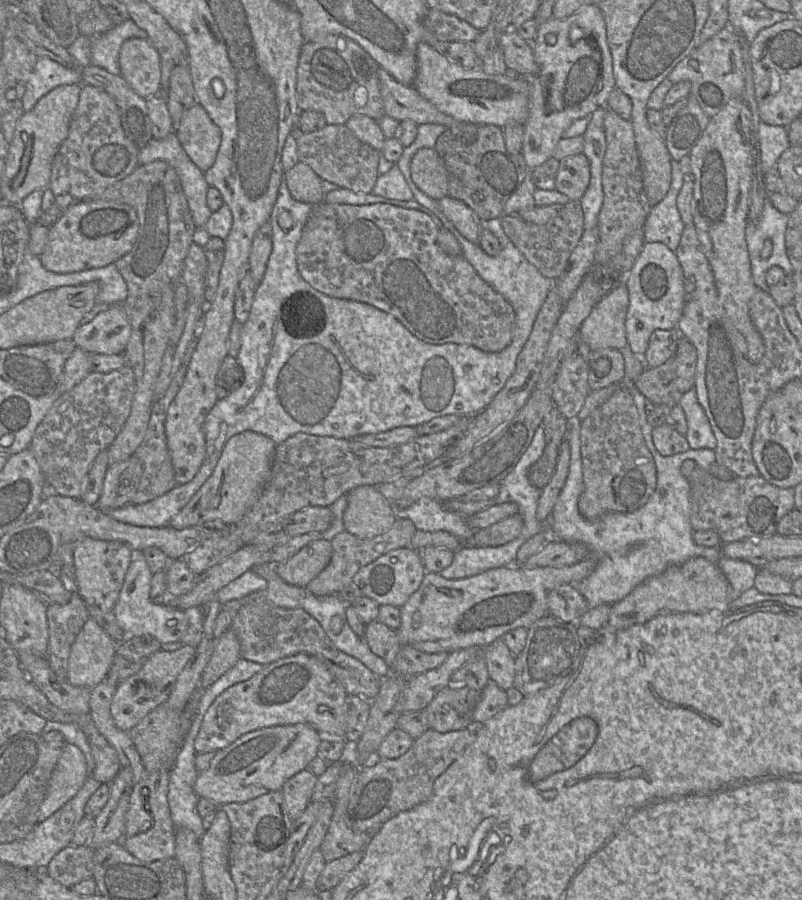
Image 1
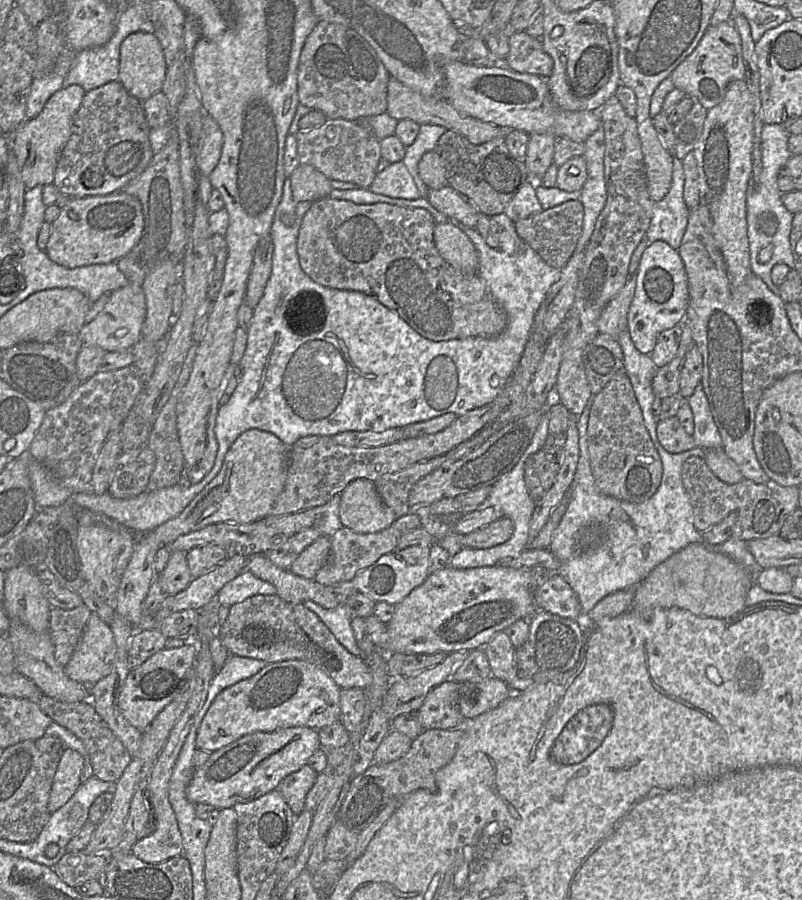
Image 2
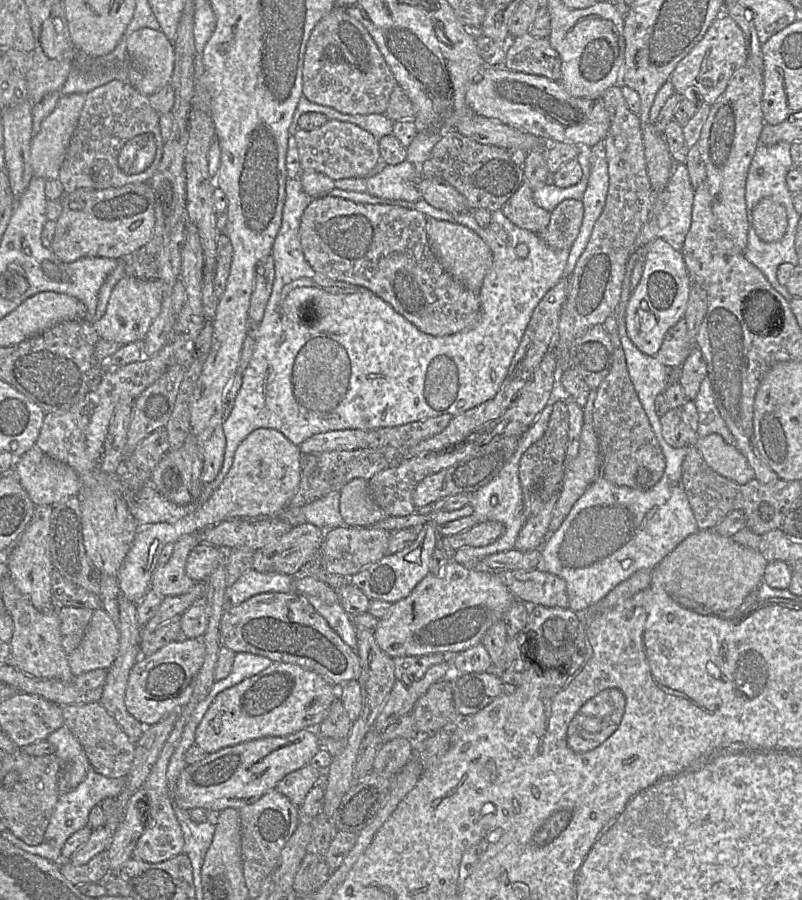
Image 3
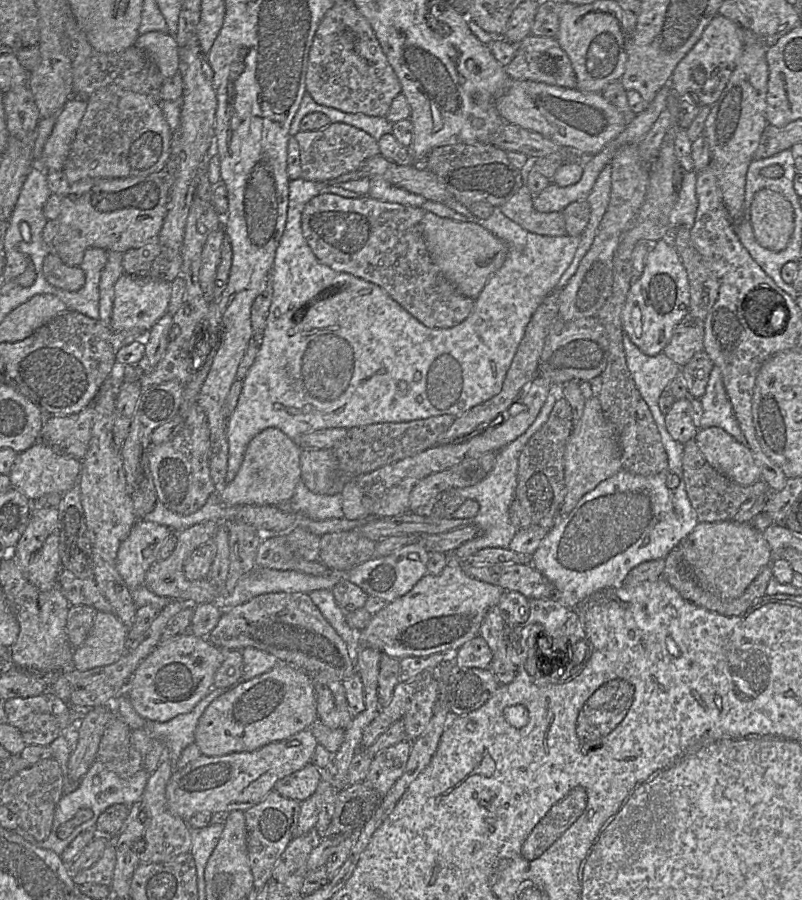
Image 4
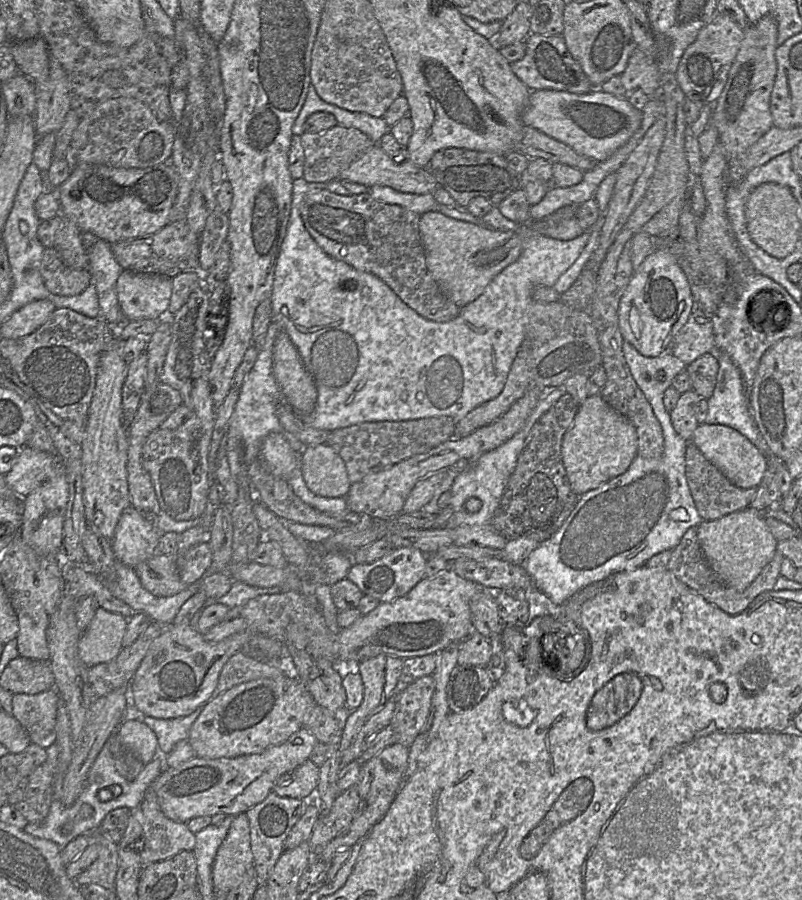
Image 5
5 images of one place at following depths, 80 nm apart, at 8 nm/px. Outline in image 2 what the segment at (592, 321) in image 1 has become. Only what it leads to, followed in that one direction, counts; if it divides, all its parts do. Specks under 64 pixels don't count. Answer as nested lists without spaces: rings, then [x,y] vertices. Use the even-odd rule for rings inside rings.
[[[636,272],[631,275],[619,293],[605,306],[598,321],[598,333],[615,339],[627,329],[627,317],[636,288]]]

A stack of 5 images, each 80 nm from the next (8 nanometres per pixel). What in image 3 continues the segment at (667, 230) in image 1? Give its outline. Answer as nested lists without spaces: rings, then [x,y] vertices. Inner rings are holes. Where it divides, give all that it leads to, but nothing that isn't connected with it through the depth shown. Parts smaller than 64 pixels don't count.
[[[675,163],[669,182],[658,196],[658,199],[665,202],[665,206],[658,215],[657,238],[665,239],[673,248],[679,251],[681,251],[683,242],[691,226],[694,195],[695,189],[691,185],[686,165]]]

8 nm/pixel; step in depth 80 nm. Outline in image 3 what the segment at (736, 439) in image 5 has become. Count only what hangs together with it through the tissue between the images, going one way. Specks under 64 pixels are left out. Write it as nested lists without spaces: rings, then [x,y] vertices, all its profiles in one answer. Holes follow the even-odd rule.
[[[716,433],[699,438],[697,448],[706,464],[716,473],[744,485],[755,478],[745,456]]]

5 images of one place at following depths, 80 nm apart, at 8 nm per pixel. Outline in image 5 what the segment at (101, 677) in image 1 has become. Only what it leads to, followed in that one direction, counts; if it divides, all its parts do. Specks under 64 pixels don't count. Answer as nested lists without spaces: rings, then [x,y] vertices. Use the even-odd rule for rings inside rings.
[[[99,607],[82,634],[78,644],[78,655],[83,664],[93,667],[106,663],[122,651],[128,619]]]

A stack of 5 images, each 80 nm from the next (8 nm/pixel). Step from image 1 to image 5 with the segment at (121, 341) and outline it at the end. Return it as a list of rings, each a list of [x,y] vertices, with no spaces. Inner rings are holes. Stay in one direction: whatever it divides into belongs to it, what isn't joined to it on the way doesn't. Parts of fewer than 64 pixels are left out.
[[[124,270],[117,280],[118,303],[126,321],[165,317],[172,295],[172,279]]]

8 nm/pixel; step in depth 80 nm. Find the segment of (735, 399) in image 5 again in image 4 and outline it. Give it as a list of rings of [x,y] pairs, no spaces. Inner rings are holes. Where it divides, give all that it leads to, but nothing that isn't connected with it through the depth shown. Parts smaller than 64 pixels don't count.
[[[718,367],[710,373],[705,394],[700,398],[703,414],[700,428],[719,427],[736,441],[746,444],[746,439],[734,415],[733,408],[725,390],[722,375]]]

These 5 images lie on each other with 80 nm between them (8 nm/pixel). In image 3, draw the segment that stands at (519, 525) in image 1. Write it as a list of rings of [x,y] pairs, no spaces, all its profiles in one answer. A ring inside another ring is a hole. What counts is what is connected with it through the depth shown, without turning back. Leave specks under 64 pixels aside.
[[[486,521],[479,523],[463,532],[438,539],[438,546],[446,549],[458,550],[462,547],[484,547],[495,542],[505,532],[501,522]]]

